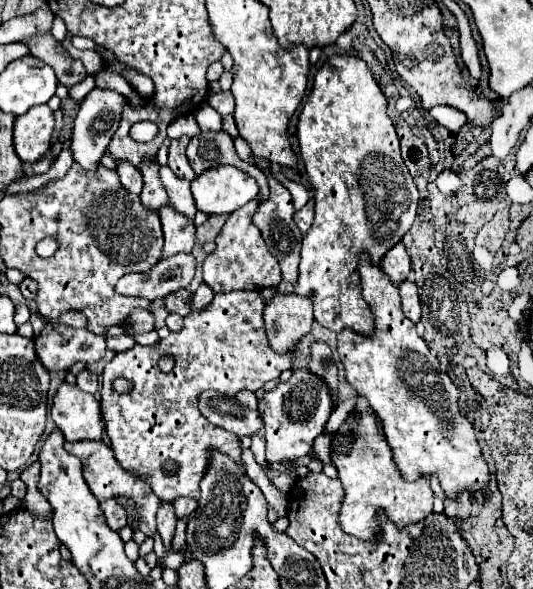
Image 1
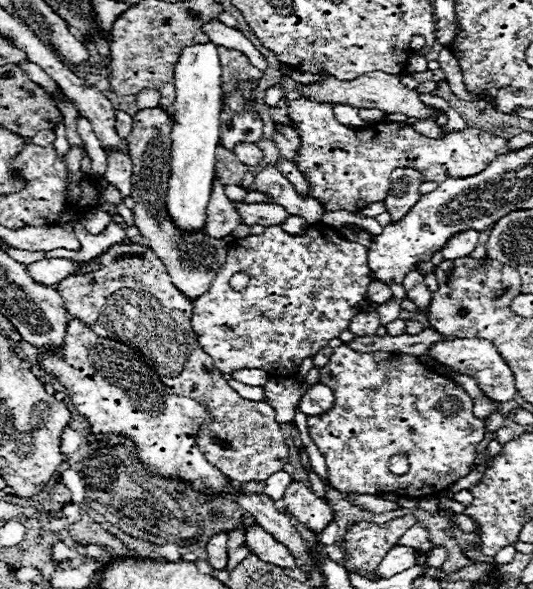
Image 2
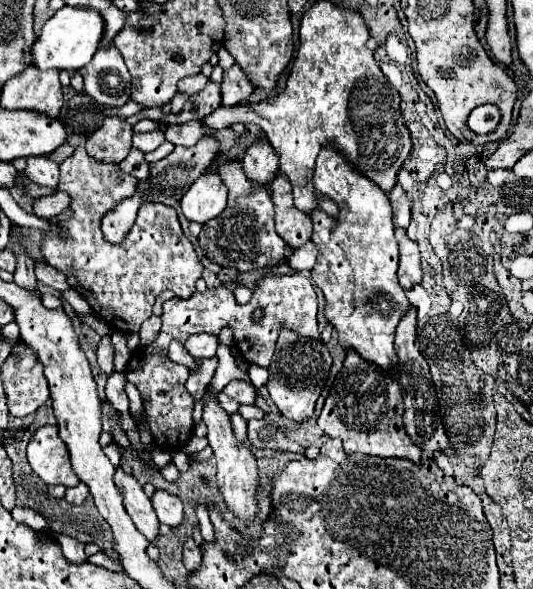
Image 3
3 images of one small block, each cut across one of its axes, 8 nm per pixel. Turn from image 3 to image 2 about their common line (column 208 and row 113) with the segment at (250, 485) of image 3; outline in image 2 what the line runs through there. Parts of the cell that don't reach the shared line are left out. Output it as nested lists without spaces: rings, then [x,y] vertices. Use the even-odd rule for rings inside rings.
[[[320,72],[320,74],[326,78],[322,84],[306,84],[304,86],[304,94],[306,94],[308,100],[320,100],[320,102],[330,102],[330,104],[340,104],[342,102],[342,104],[352,104],[356,108],[378,108],[386,114],[404,114],[408,118],[418,118],[418,120],[424,120],[428,116],[438,118],[442,114],[442,110],[424,104],[420,100],[418,90],[412,90],[412,88],[404,86],[396,76],[386,74],[386,72],[370,72],[370,74],[364,74],[364,76],[360,76],[352,82],[336,80],[334,76],[324,74],[324,72]]]

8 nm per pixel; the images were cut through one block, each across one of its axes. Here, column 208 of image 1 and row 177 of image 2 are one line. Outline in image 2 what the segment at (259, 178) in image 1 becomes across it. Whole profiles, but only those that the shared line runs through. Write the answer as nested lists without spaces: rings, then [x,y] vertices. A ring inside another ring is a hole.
[[[146,108],[134,114],[134,128],[128,140],[128,154],[132,158],[132,200],[134,200],[134,224],[140,234],[148,240],[148,246],[160,256],[172,282],[180,292],[188,298],[202,296],[212,280],[216,278],[218,270],[222,268],[228,252],[228,244],[224,240],[210,238],[208,234],[180,234],[174,224],[168,220],[166,214],[166,190],[170,178],[170,130],[172,120],[162,108]]]

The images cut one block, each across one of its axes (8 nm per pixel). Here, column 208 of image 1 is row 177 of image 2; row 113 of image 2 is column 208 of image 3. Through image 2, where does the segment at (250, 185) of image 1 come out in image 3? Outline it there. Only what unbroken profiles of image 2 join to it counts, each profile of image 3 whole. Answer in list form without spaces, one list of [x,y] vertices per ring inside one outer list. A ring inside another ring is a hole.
[[[216,172],[202,174],[182,196],[180,208],[190,222],[208,222],[226,208],[226,186]]]

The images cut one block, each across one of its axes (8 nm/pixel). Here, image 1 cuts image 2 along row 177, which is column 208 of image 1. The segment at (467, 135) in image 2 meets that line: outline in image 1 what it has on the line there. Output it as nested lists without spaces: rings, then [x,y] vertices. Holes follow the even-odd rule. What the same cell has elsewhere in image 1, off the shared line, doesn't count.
[[[242,290],[230,294],[214,294],[214,300],[206,308],[202,308],[200,312],[190,312],[184,318],[184,328],[180,332],[172,332],[168,338],[152,346],[136,344],[134,348],[116,354],[112,362],[106,364],[100,404],[114,456],[126,472],[138,476],[140,480],[146,480],[146,484],[150,484],[150,488],[162,502],[174,502],[180,496],[190,496],[192,500],[198,500],[198,484],[202,480],[202,472],[206,472],[206,464],[210,464],[210,456],[206,456],[210,448],[222,448],[222,452],[226,452],[226,456],[234,456],[234,460],[238,460],[244,470],[240,438],[232,436],[230,432],[224,432],[218,426],[212,426],[198,410],[198,396],[204,390],[218,390],[226,396],[236,396],[236,392],[240,390],[256,392],[266,382],[276,380],[280,372],[292,370],[296,362],[296,346],[292,348],[292,352],[284,354],[278,354],[270,348],[266,340],[262,310],[264,300],[260,292]],[[162,354],[172,354],[176,358],[176,366],[168,374],[160,372],[158,368],[158,360],[162,358]],[[116,378],[128,378],[132,382],[132,390],[116,392],[112,386]],[[168,460],[176,464],[176,470],[170,472],[164,468]]]

